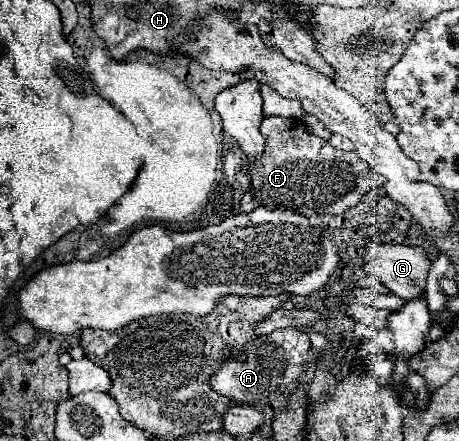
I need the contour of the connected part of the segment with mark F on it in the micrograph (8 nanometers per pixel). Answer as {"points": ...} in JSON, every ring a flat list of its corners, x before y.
{"points":[[268,116,262,120,260,132,266,138,266,152,248,164,250,192,260,206,284,206,302,216,338,214,358,204,366,192,384,184,384,176,358,158,356,152,336,150,330,142,308,134,300,120]]}

